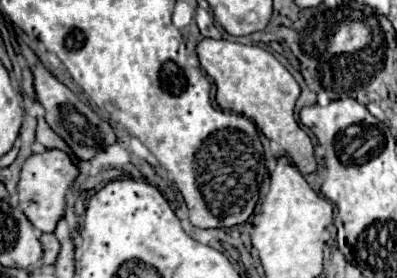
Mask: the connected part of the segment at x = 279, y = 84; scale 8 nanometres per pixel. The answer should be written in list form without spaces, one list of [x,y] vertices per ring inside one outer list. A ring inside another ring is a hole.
[[[202,39],[196,45],[196,53],[204,71],[216,81],[218,105],[252,119],[268,139],[276,139],[282,145],[302,173],[314,173],[316,159],[312,141],[294,119],[294,105],[300,97],[300,85],[292,73],[272,53],[256,45],[242,45],[224,39]]]

